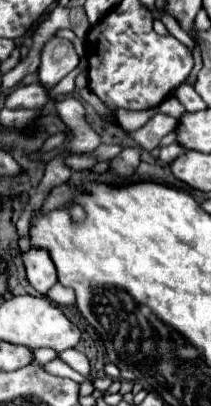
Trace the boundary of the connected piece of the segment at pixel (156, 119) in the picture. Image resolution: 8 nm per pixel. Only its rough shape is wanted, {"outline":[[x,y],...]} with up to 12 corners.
{"outline":[[158,112],[132,136],[142,148],[154,150],[178,124]]}

